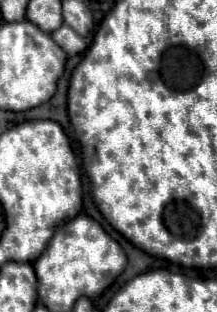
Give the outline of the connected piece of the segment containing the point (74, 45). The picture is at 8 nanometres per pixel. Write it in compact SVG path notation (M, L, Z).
M61 25L57 31L51 33L55 43L67 53L67 55L77 55L87 49L87 43L81 35L77 35L69 25Z

